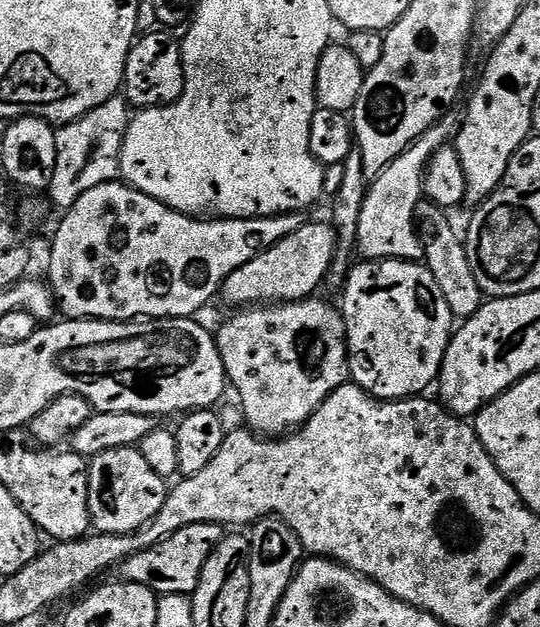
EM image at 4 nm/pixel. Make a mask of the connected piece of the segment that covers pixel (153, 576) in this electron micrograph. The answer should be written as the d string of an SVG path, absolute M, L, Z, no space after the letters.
M194 524L185 526L185 530L177 530L177 534L169 534L157 546L149 546L137 554L133 554L125 562L121 562L117 569L120 581L145 586L153 590L155 595L190 597L199 585L201 570L205 570L205 562L209 554L218 546L225 535L224 525Z

